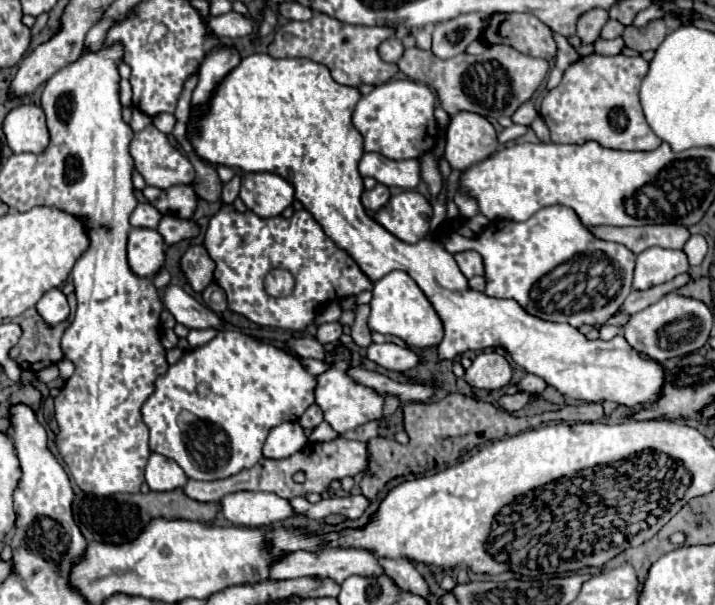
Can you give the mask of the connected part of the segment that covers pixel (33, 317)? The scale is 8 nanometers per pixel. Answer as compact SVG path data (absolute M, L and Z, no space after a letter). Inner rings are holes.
M74 292L69 294L67 299L71 310L70 317L54 328L45 326L45 321L37 314L35 308L25 310L21 316L13 320L23 328L23 336L17 342L17 346L13 346L11 360L15 360L23 370L39 372L63 360L65 354L61 350L61 337L69 327L77 309Z

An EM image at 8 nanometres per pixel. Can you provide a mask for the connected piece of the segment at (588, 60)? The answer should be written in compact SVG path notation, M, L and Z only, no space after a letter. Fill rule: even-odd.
M589 54L571 64L561 84L549 90L541 102L539 114L551 130L551 140L579 146L593 140L611 150L655 150L661 138L647 124L639 104L639 88L647 72L649 62L643 56Z

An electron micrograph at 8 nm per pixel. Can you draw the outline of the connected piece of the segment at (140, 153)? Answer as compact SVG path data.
M153 124L135 134L135 138L131 142L131 156L135 160L135 170L145 178L147 186L167 190L177 184L191 184L193 182L195 170L193 170L191 162L177 148L173 148L169 144L167 136L163 132L159 132Z

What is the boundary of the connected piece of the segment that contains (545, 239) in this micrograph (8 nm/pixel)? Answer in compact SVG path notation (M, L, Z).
M549 206L535 212L525 222L509 222L497 220L491 222L481 234L475 238L466 238L460 234L451 234L445 242L445 248L451 254L465 250L477 250L485 262L485 294L491 298L511 298L525 312L549 320L549 322L567 322L575 328L583 324L603 326L629 296L635 254L621 244L603 242L595 238L577 218L577 214L567 206Z

